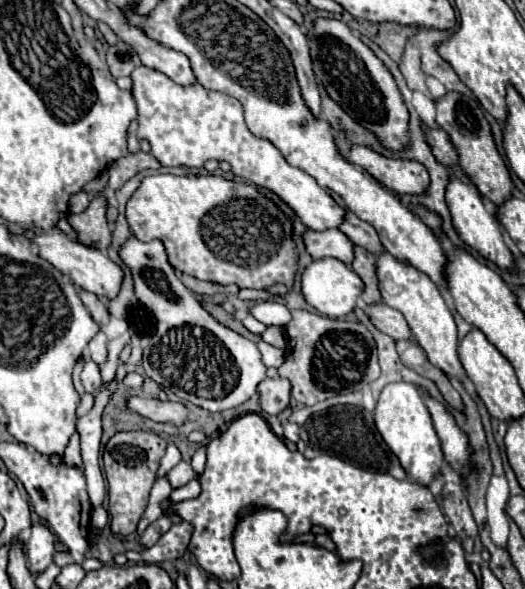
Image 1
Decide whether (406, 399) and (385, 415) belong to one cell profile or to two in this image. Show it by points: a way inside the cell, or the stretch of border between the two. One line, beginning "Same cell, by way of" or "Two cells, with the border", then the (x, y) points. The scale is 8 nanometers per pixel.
Same cell, by way of (392, 403)

